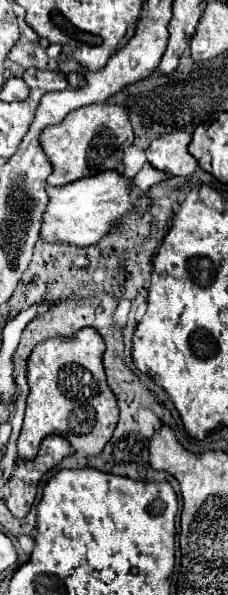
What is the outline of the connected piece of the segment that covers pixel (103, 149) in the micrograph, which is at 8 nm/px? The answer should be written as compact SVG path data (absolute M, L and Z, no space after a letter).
M87 105L69 113L61 123L51 125L41 135L41 145L53 163L49 185L67 185L81 177L93 177L105 169L115 169L115 155L133 143L133 129L125 107L121 105Z

